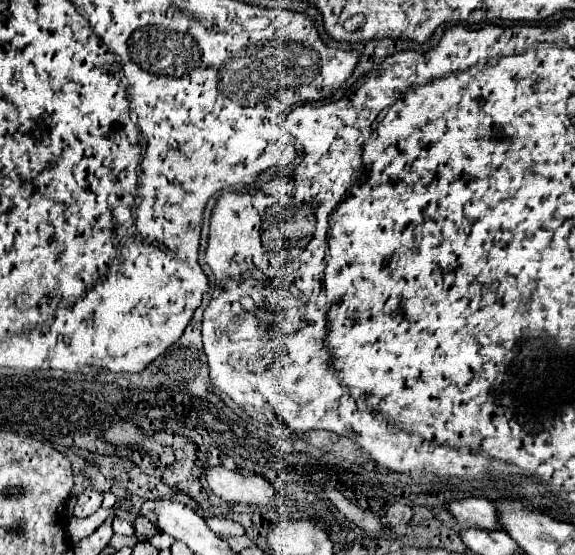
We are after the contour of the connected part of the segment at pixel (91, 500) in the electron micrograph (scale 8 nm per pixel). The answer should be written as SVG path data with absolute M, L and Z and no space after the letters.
M87 491L87 493L79 495L77 497L77 505L73 509L75 517L89 517L89 515L93 515L101 507L101 501L103 501L103 495L97 493L97 491Z

